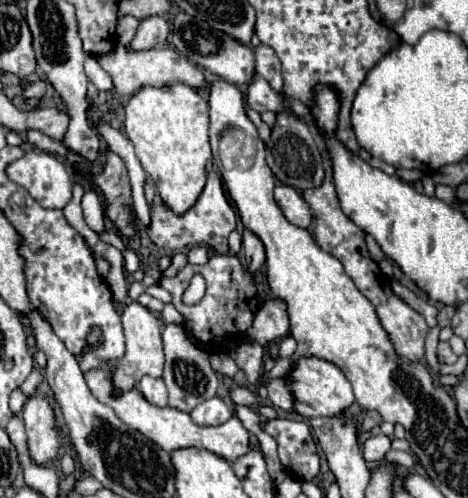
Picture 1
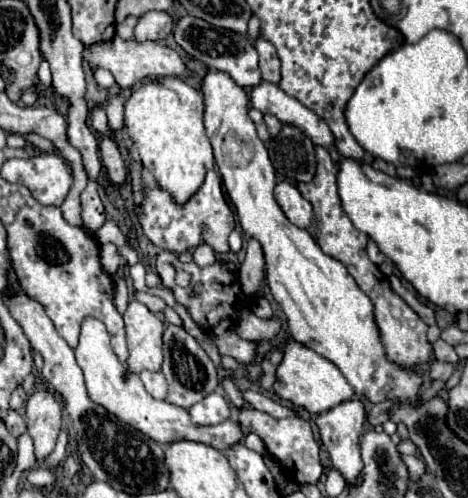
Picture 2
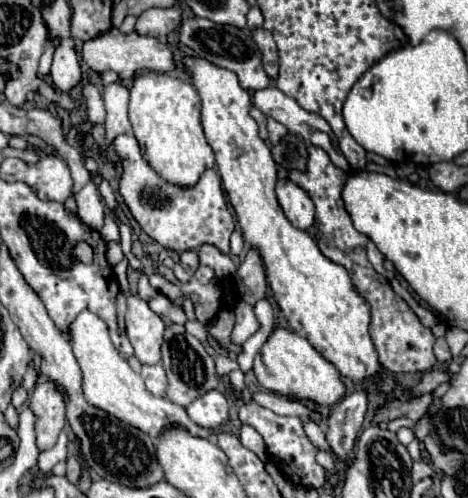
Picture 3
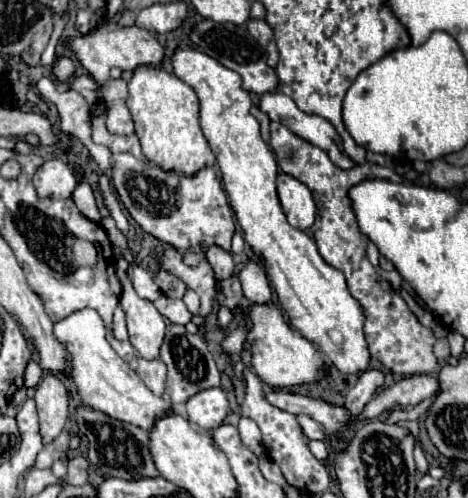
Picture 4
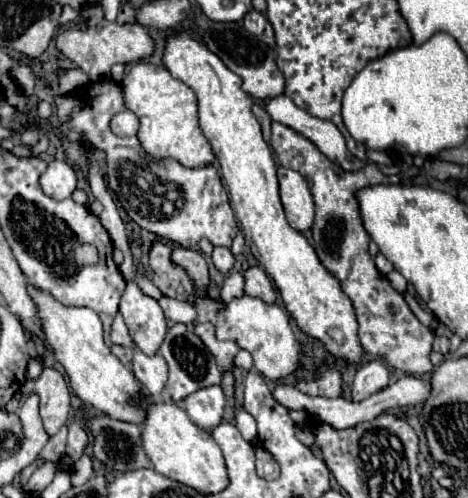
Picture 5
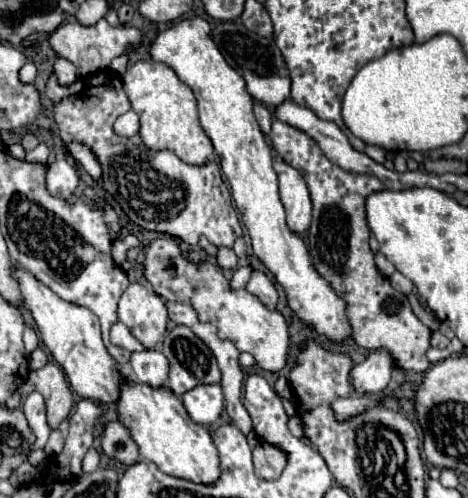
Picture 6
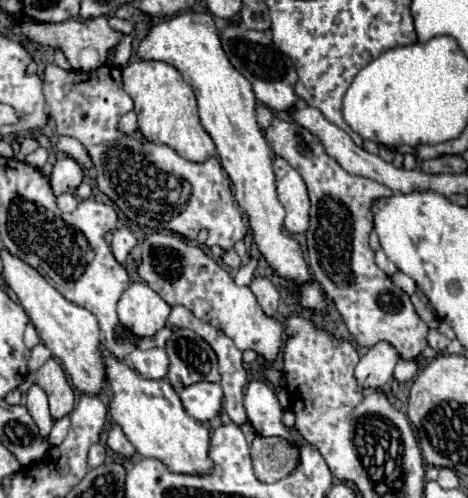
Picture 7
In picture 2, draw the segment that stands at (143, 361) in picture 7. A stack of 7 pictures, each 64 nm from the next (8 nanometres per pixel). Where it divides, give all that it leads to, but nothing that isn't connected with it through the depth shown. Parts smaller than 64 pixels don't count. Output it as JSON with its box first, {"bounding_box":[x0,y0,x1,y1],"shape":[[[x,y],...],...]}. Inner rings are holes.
{"bounding_box":[140,372,168,400],"shape":[[[142,372],[140,378],[142,378],[142,382],[144,382],[148,394],[152,394],[154,398],[160,398],[160,400],[166,398],[168,384],[166,384],[162,372]]]}

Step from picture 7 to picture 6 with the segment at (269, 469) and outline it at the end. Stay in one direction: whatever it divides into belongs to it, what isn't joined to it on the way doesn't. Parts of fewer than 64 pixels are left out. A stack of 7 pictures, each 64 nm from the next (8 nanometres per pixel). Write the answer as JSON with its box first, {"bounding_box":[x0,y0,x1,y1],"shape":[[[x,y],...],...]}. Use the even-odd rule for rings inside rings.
{"bounding_box":[252,442,288,480],"shape":[[[259,442],[252,450],[252,455],[255,474],[260,479],[276,480],[288,464],[286,452],[280,452],[280,448],[268,442]]]}

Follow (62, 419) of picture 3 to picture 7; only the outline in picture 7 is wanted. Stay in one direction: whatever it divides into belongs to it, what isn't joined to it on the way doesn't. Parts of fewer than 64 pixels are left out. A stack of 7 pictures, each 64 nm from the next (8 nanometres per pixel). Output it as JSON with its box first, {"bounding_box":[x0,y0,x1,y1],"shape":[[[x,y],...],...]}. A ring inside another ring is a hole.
{"bounding_box":[18,358,74,420],"shape":[[[56,358],[46,360],[46,364],[40,370],[28,374],[28,380],[24,380],[18,390],[26,392],[26,388],[30,384],[40,384],[44,388],[44,392],[48,394],[50,414],[52,414],[54,420],[72,412],[72,408],[74,408],[74,390],[68,384],[66,374],[64,374],[64,370],[62,370],[62,366],[58,364]]]}

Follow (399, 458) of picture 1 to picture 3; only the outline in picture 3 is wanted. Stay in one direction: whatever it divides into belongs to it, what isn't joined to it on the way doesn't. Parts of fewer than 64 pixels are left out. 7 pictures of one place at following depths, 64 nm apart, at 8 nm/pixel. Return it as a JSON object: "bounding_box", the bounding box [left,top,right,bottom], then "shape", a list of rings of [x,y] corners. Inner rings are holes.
{"bounding_box":[412,462,434,482],"shape":[[[414,462],[412,466],[412,478],[414,482],[418,482],[420,478],[431,477],[434,475],[434,471],[431,466],[428,466],[426,462]]]}

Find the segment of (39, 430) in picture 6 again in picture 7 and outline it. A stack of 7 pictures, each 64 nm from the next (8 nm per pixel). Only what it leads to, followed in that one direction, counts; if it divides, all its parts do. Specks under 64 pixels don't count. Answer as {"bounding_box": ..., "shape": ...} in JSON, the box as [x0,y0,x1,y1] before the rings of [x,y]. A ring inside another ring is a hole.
{"bounding_box":[26,384,54,436],"shape":[[[32,384],[30,390],[26,392],[26,408],[28,408],[28,412],[32,414],[32,418],[36,420],[38,428],[40,428],[40,434],[42,434],[42,436],[48,436],[54,420],[52,420],[50,410],[48,410],[46,392],[44,392],[38,384]]]}

